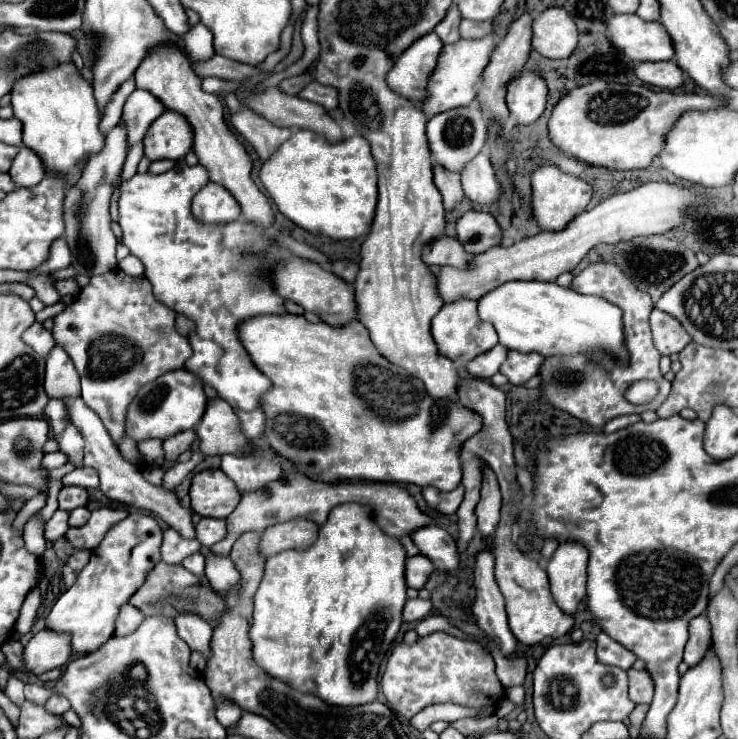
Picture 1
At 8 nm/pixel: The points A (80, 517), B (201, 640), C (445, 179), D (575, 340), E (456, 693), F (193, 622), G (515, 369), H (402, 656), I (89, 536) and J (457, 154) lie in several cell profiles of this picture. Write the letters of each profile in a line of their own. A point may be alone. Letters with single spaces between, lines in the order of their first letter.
A
B F
C
D
E H
G
I
J

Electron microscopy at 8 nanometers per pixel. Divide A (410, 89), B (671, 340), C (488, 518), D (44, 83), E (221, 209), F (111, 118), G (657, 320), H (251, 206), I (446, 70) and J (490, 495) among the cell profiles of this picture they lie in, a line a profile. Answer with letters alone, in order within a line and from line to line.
A
B G
C J
D
E
F
H
I

